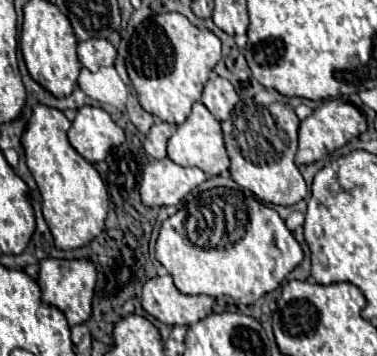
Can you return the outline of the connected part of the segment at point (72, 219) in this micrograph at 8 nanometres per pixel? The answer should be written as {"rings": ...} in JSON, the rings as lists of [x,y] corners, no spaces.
{"rings":[[[39,104],[33,108],[33,116],[21,140],[27,166],[41,190],[45,222],[53,234],[55,248],[59,250],[75,250],[95,240],[105,228],[105,218],[109,210],[107,186],[101,180],[99,172],[93,168],[93,164],[79,156],[69,144],[69,128],[71,122],[65,118],[63,112]]]}

